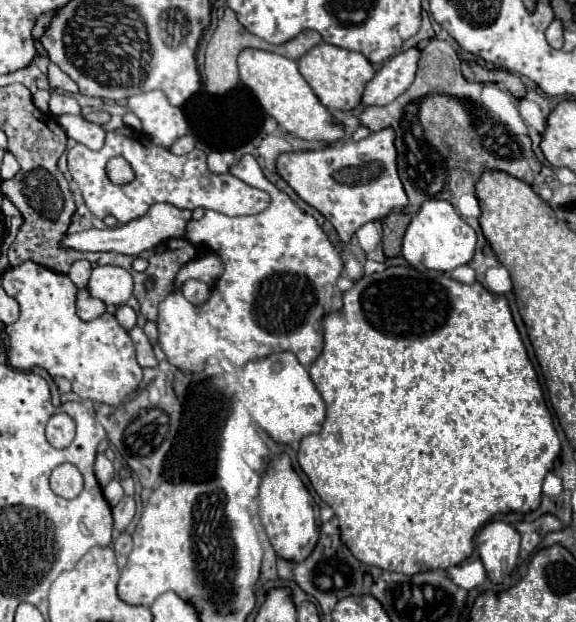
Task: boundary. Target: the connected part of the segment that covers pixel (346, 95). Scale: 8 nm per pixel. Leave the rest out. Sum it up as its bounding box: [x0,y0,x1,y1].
[297,42,375,110]

